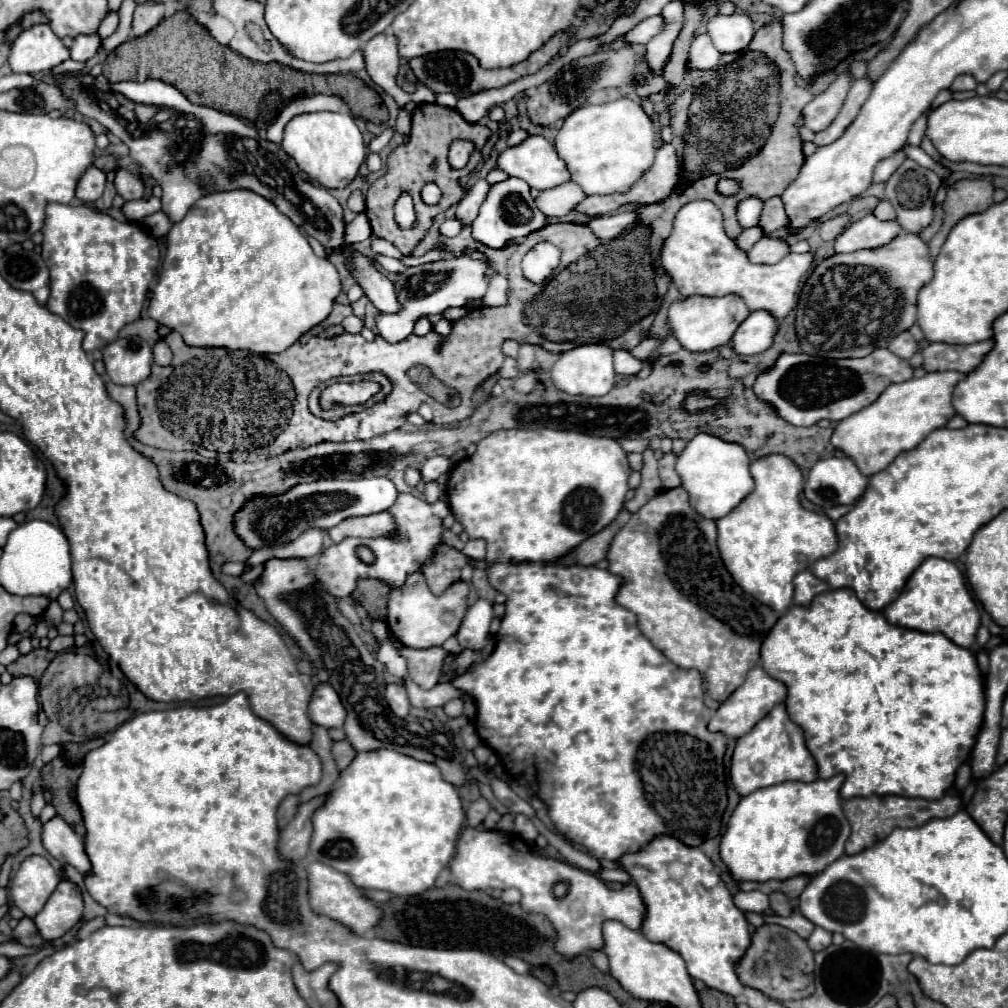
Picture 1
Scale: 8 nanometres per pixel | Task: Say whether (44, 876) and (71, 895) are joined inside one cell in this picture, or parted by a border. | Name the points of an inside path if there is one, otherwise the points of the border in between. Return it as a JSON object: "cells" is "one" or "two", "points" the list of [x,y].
{"cells":"two","points":[[33,919],[43,909],[43,906],[51,897],[59,882],[62,882],[63,877]]}

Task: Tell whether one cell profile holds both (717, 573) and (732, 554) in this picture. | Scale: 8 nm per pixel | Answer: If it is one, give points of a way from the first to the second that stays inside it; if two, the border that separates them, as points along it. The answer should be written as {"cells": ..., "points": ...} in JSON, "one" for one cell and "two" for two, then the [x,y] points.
{"cells":"two","points":[[716,521],[718,530],[717,544],[725,568],[731,573],[733,580],[747,594],[756,597],[763,604]]}

